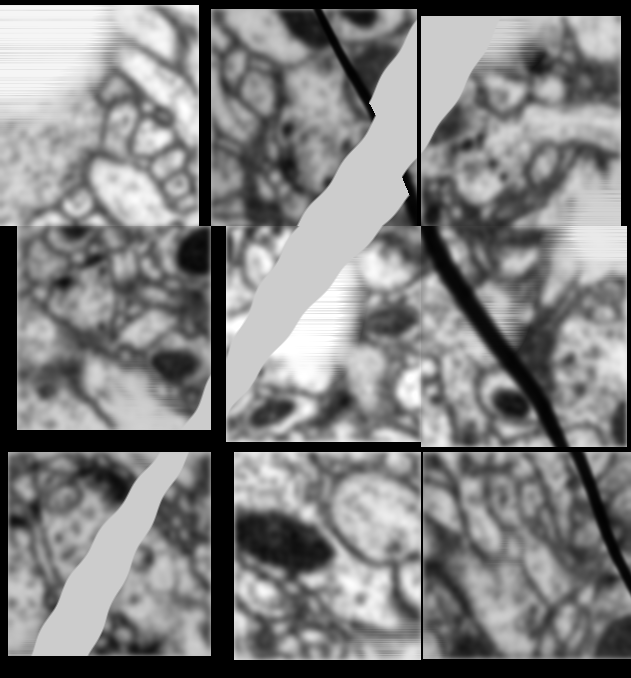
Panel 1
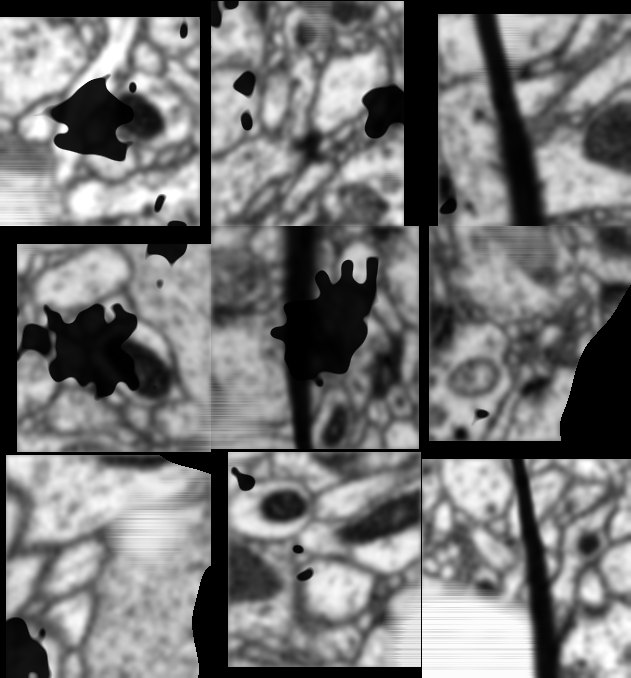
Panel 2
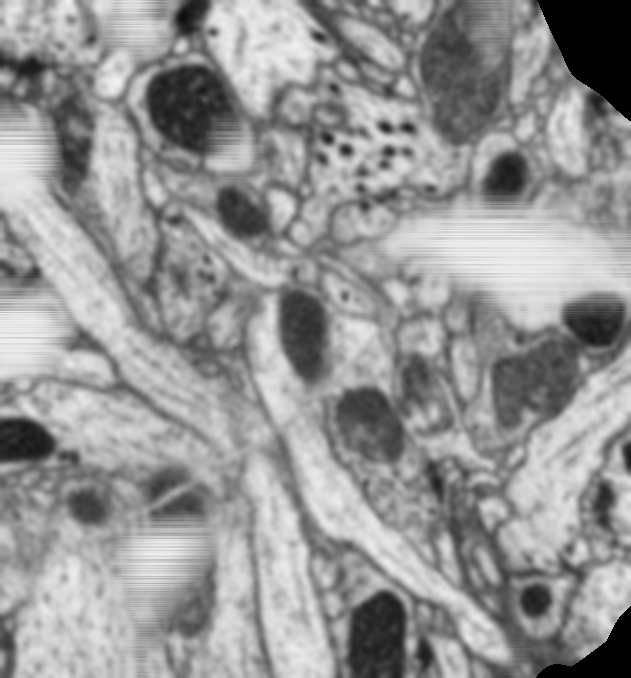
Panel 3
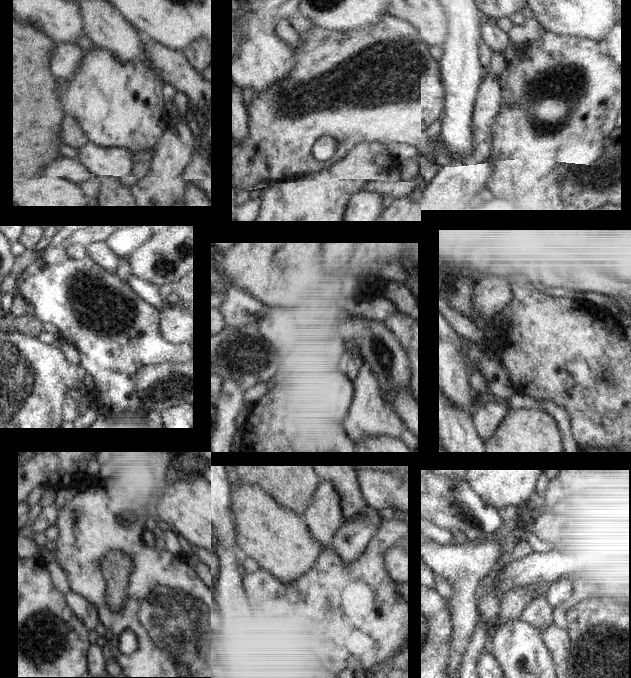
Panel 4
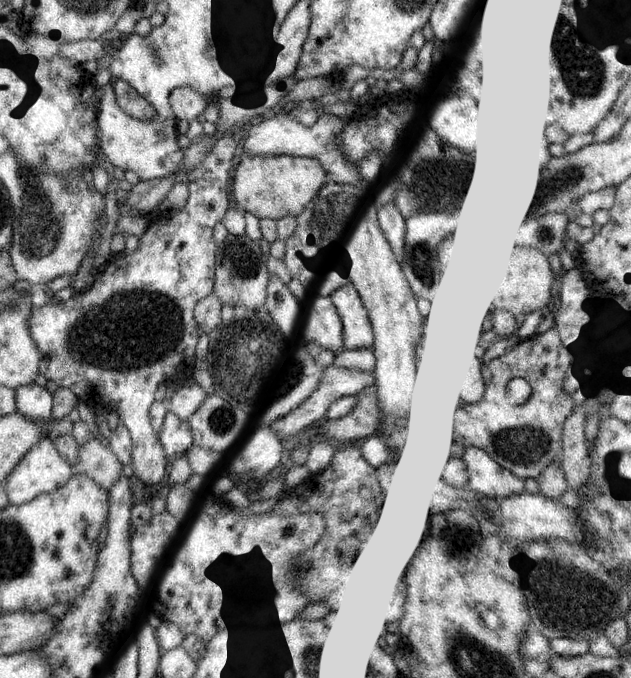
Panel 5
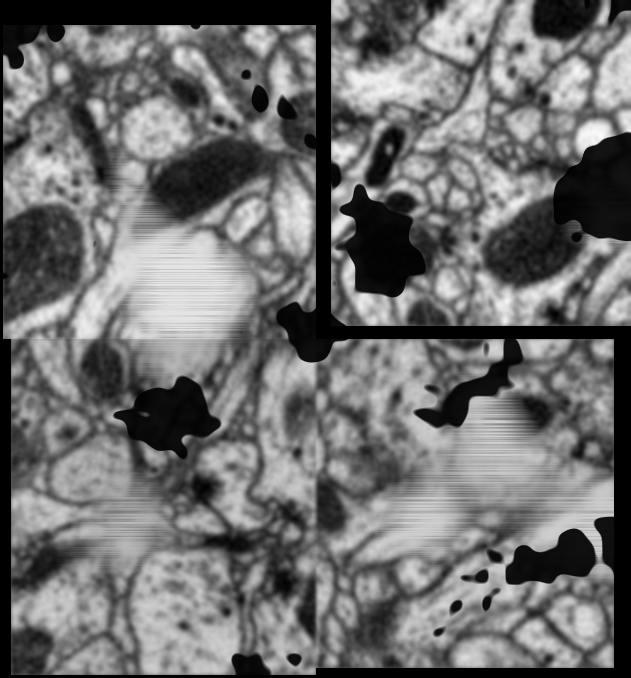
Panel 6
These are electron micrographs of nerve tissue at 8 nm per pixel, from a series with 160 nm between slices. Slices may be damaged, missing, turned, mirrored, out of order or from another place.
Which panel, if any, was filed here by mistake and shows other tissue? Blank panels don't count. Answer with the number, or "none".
3

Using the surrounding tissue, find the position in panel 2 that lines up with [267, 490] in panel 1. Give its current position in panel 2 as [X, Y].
[295, 104]

